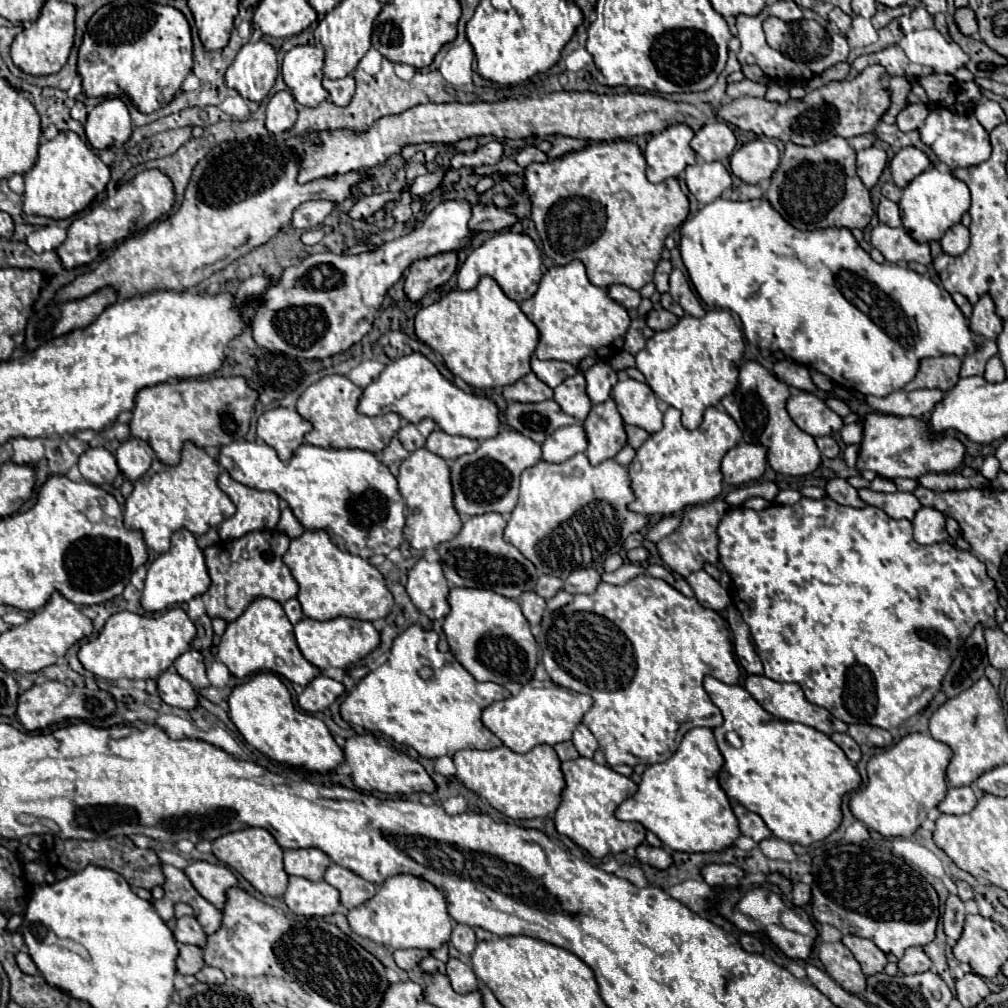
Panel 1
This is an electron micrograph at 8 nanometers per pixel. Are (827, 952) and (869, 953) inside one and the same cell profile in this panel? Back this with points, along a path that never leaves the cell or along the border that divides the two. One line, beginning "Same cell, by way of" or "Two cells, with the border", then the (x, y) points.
Two cells, with the border (841, 941), (850, 949), (856, 961), (860, 963), (862, 973), (867, 976)

